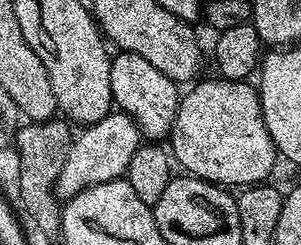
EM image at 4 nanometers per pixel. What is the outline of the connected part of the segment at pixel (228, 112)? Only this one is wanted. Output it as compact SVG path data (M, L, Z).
M199 80L181 94L168 141L173 160L177 164L179 161L187 174L223 187L249 187L265 182L274 169L276 150L262 118L257 88L249 80L213 80Z

